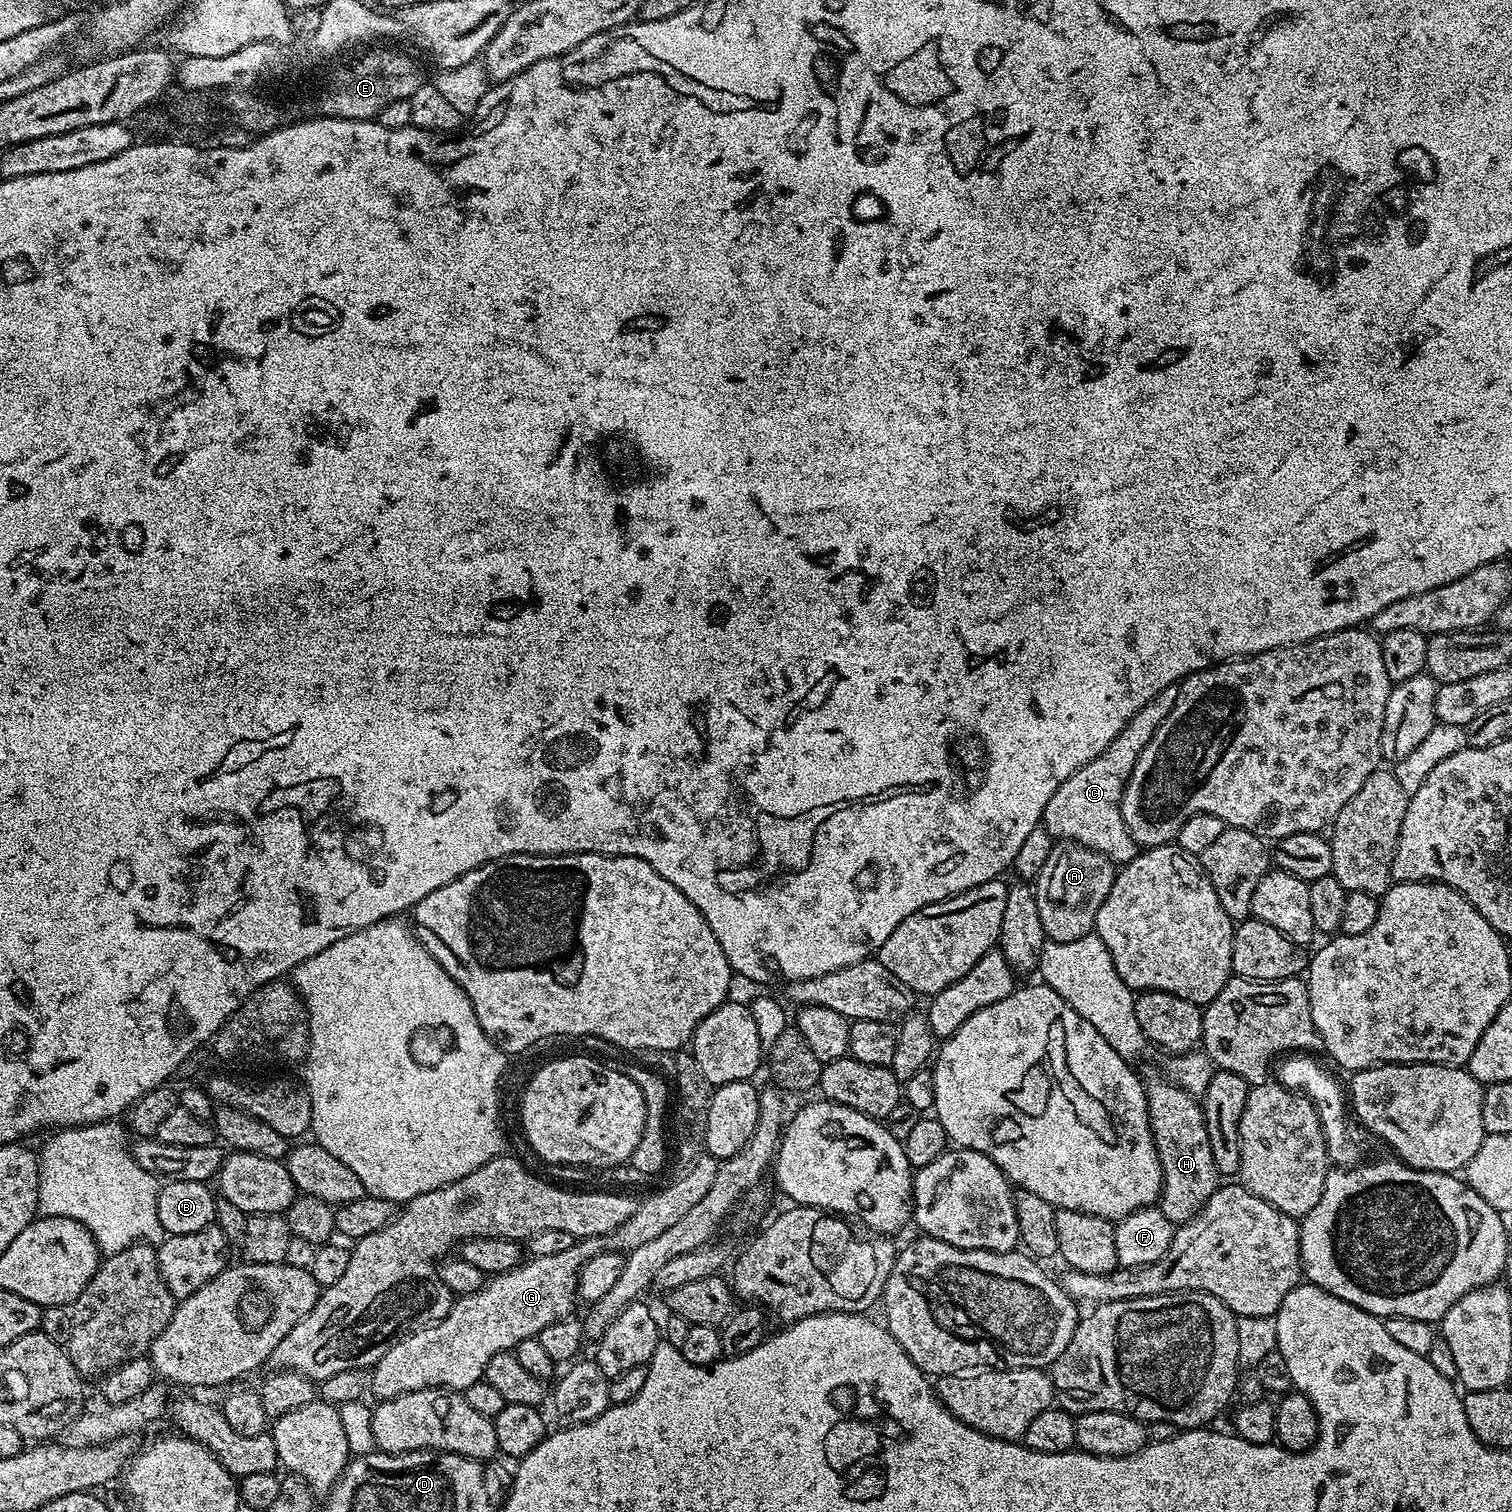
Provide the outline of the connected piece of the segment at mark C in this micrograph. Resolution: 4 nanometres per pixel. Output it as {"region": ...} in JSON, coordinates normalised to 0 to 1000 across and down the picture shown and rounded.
{"region":[[[780,452],[771,454],[771,456],[766,456],[745,480],[742,480],[742,485],[726,499],[718,507],[716,507],[710,513],[705,515],[700,522],[692,530],[692,536],[689,543],[690,548],[699,556],[710,556],[724,563],[728,563],[731,568],[739,573],[747,571],[753,563],[750,554],[747,554],[746,548],[741,538],[742,525],[745,522],[745,517],[758,493],[761,493],[761,488],[771,478],[774,470],[776,470],[776,464],[779,464]]]}

